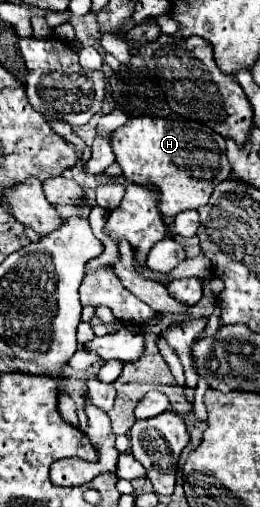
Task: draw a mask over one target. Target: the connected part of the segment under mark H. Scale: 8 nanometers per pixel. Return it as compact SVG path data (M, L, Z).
M137 116L129 120L125 126L117 128L111 144L117 156L117 164L121 166L127 182L161 188L159 210L163 216L177 216L183 210L197 210L205 206L209 202L213 188L231 174L231 164L227 162L227 156L225 156L225 138L219 136L215 130L207 128L205 124L195 124L181 118L165 120L165 118Z

